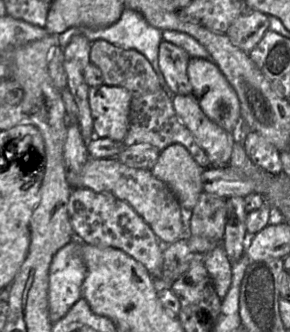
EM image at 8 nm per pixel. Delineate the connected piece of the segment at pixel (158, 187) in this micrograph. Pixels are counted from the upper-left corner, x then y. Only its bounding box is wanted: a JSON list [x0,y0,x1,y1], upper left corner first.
[79,157,184,245]

